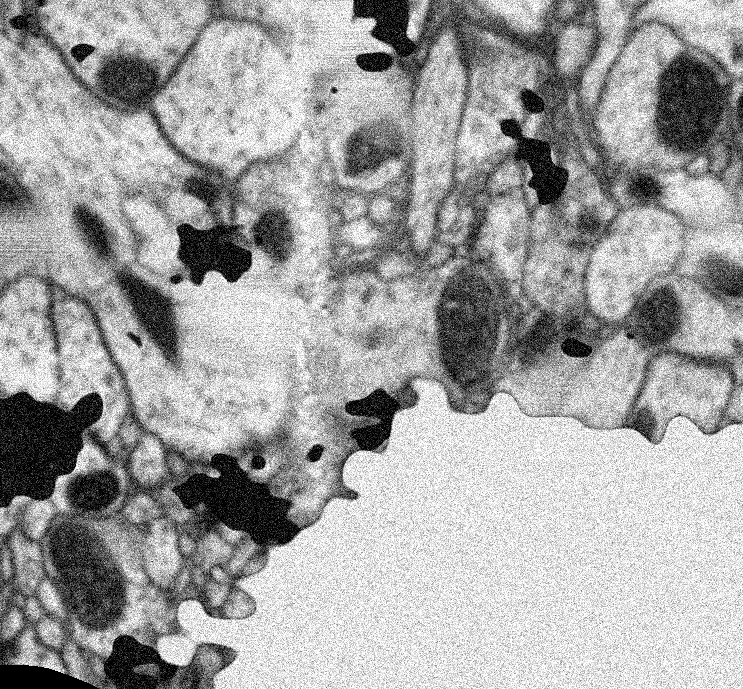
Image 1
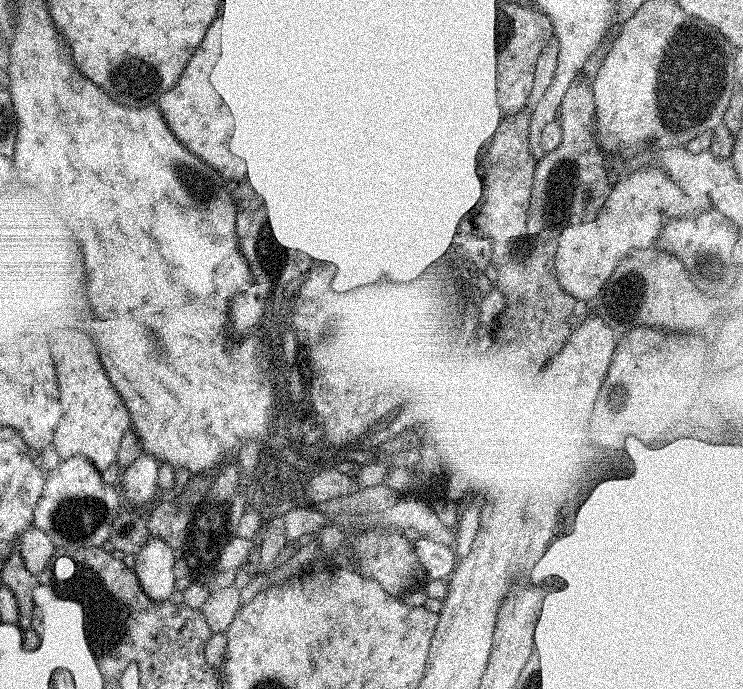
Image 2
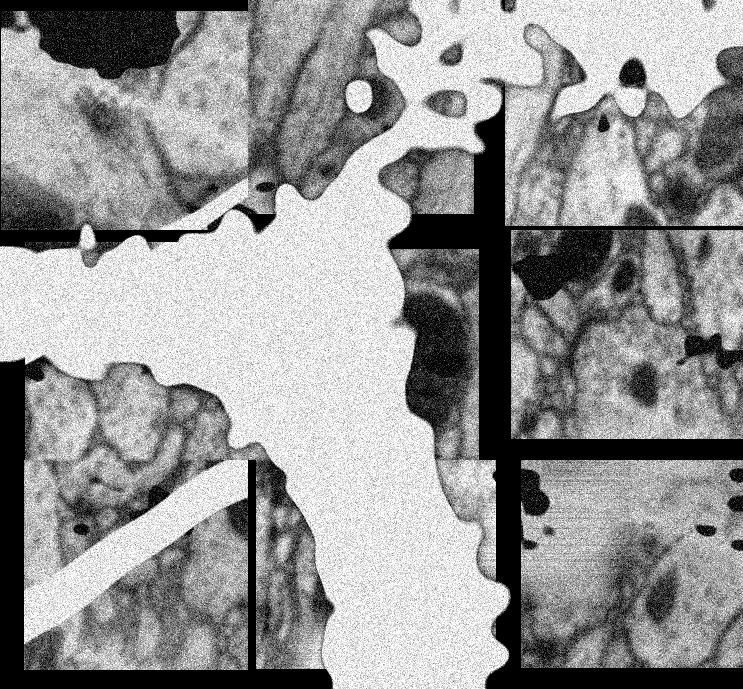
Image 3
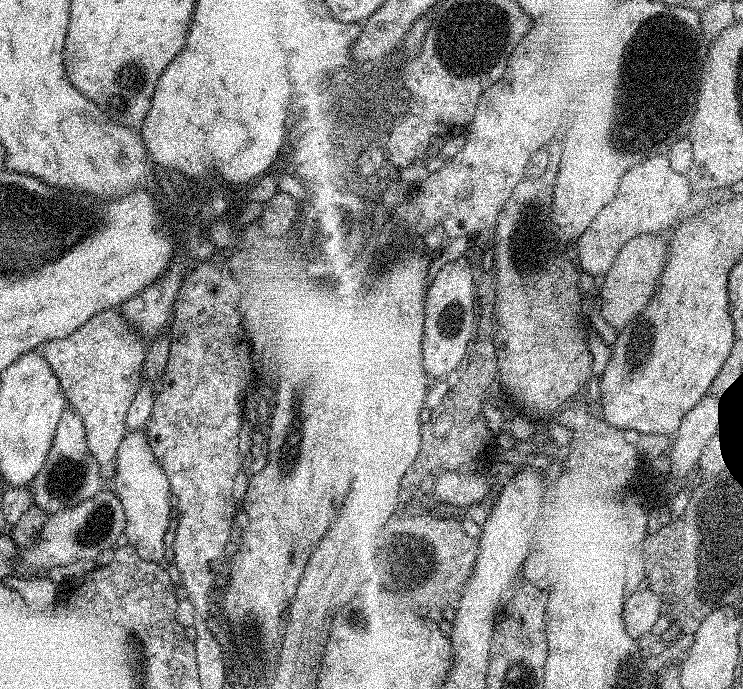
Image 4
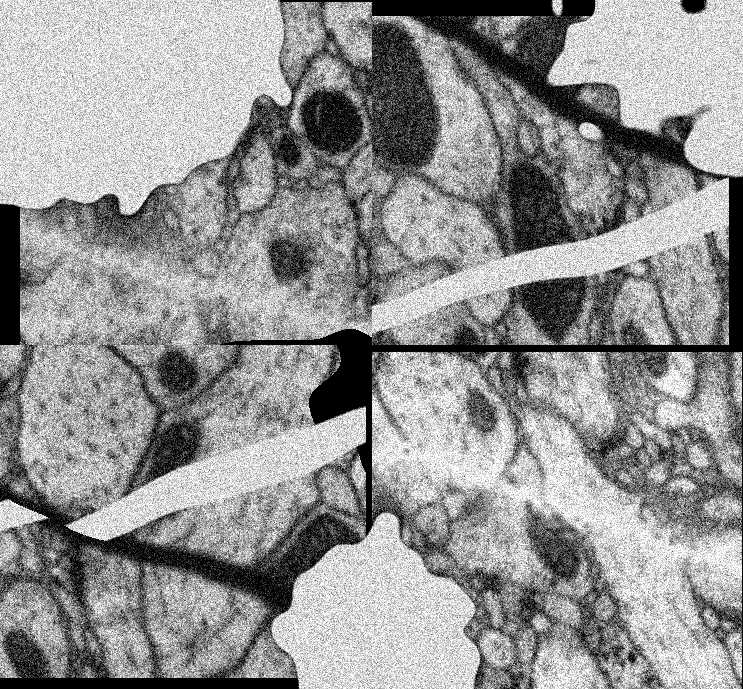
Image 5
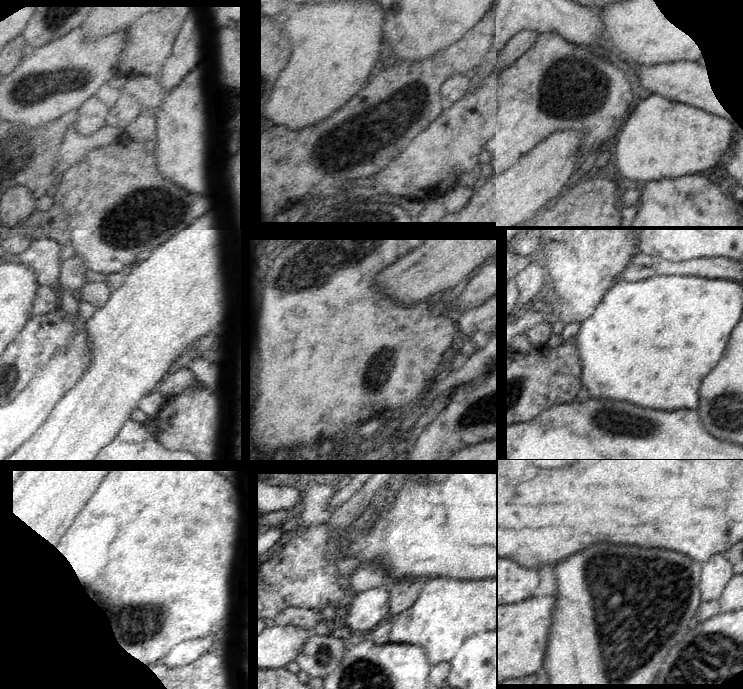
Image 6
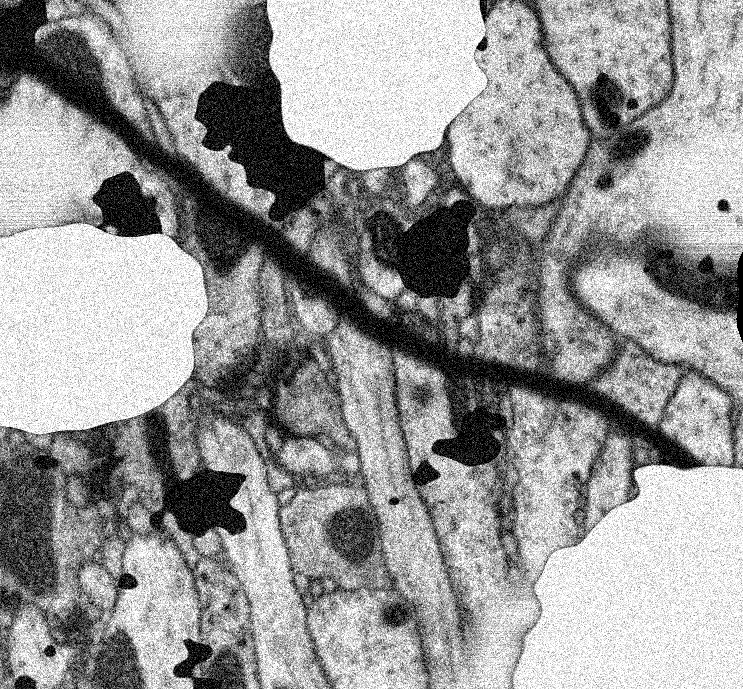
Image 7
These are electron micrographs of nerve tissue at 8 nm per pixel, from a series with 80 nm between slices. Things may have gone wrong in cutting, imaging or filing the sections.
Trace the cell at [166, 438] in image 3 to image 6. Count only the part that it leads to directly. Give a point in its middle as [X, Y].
[369, 612]

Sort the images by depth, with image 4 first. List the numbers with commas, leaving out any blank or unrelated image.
4, 7, 3, 5, 6, 2, 1

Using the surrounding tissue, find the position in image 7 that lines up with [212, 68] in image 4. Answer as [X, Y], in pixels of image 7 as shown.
[523, 88]

